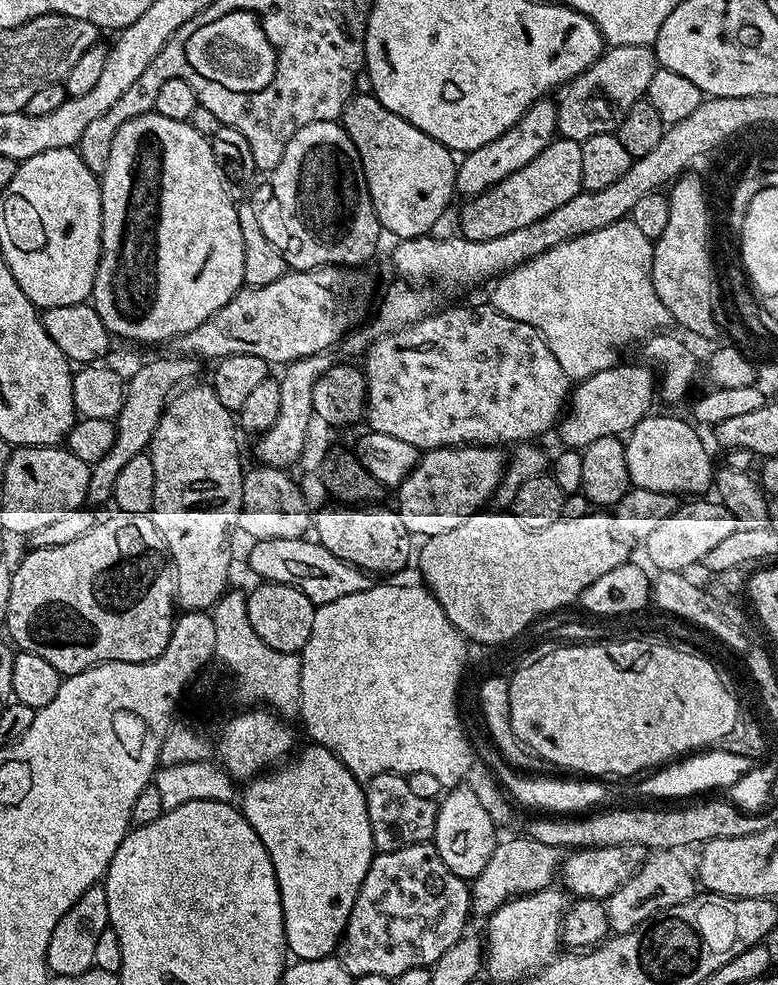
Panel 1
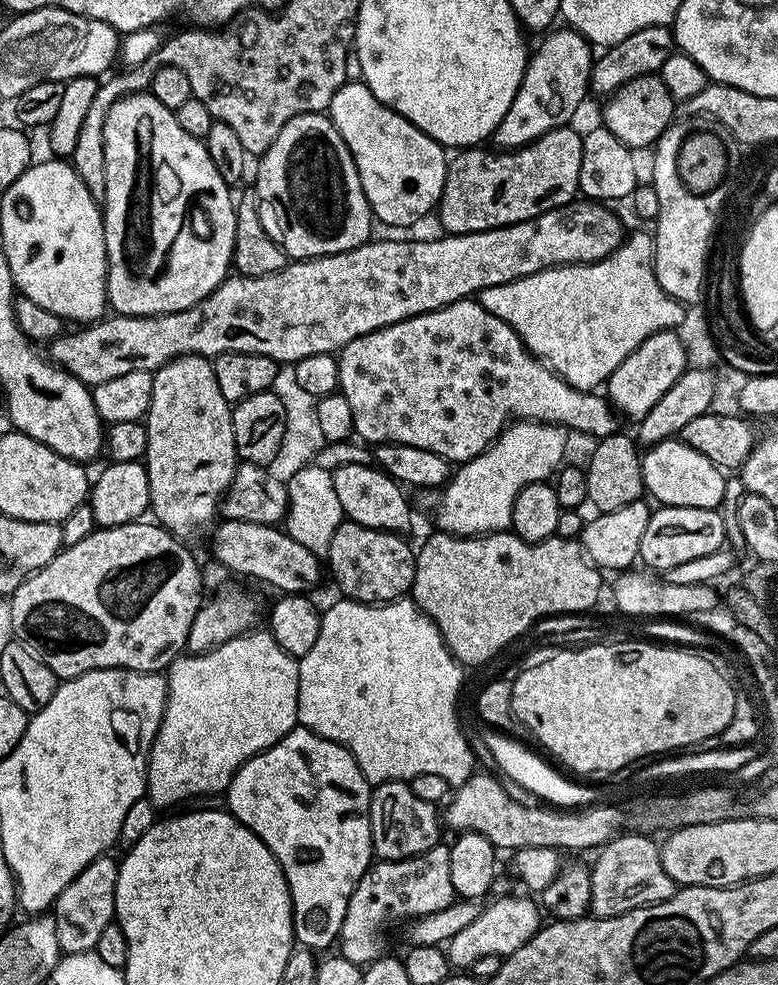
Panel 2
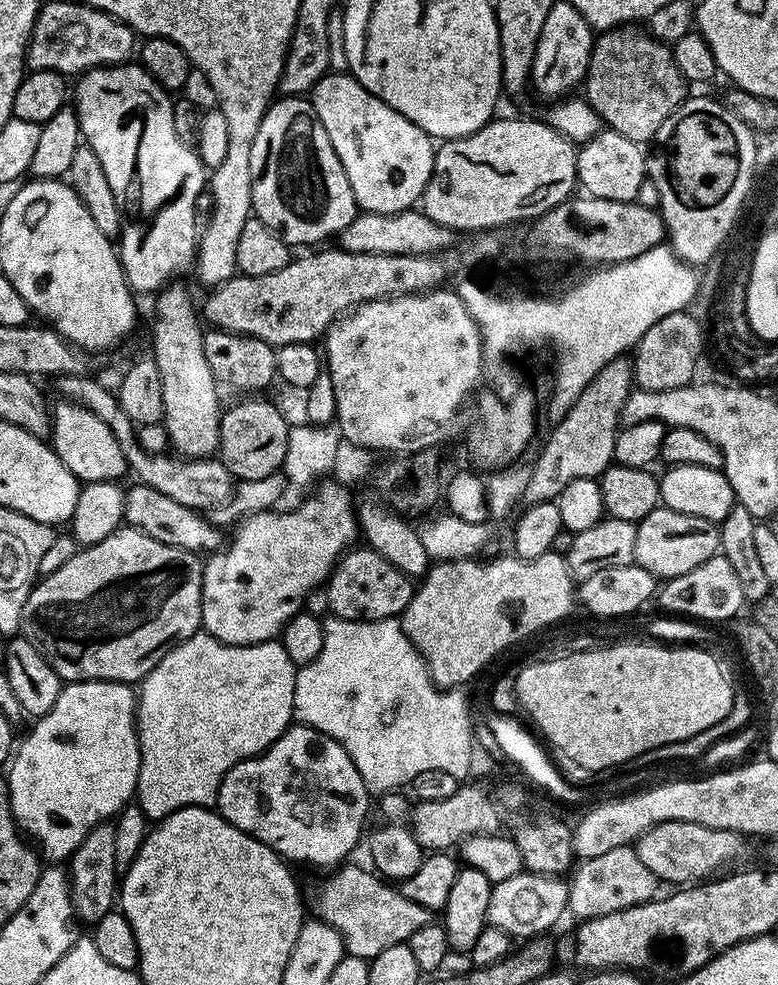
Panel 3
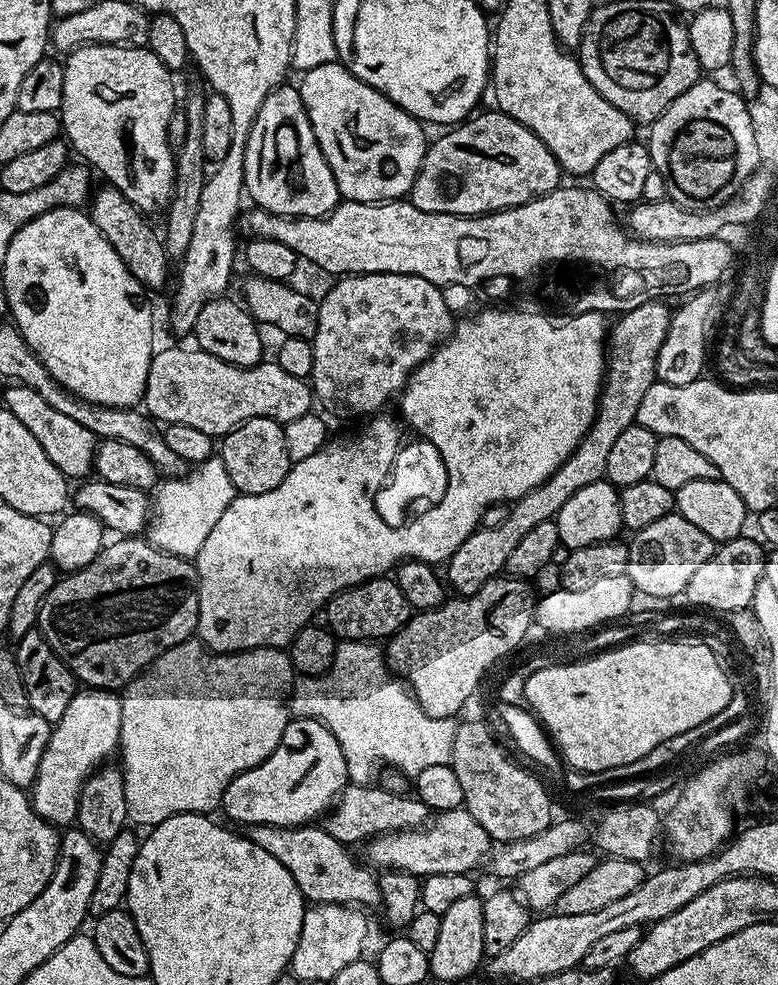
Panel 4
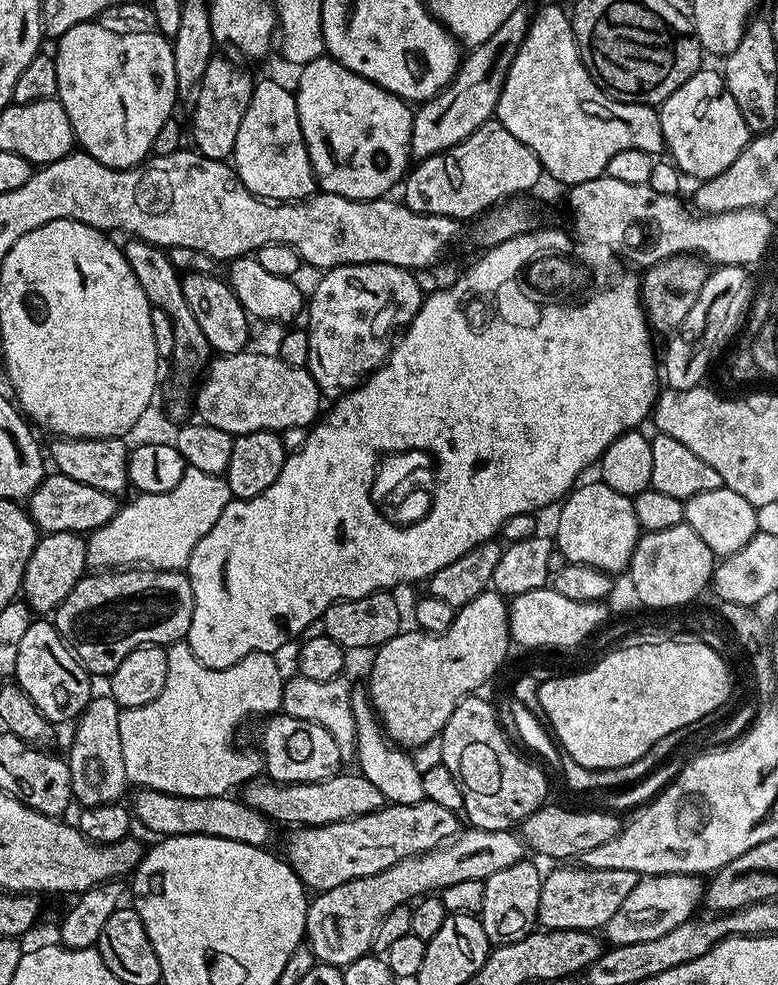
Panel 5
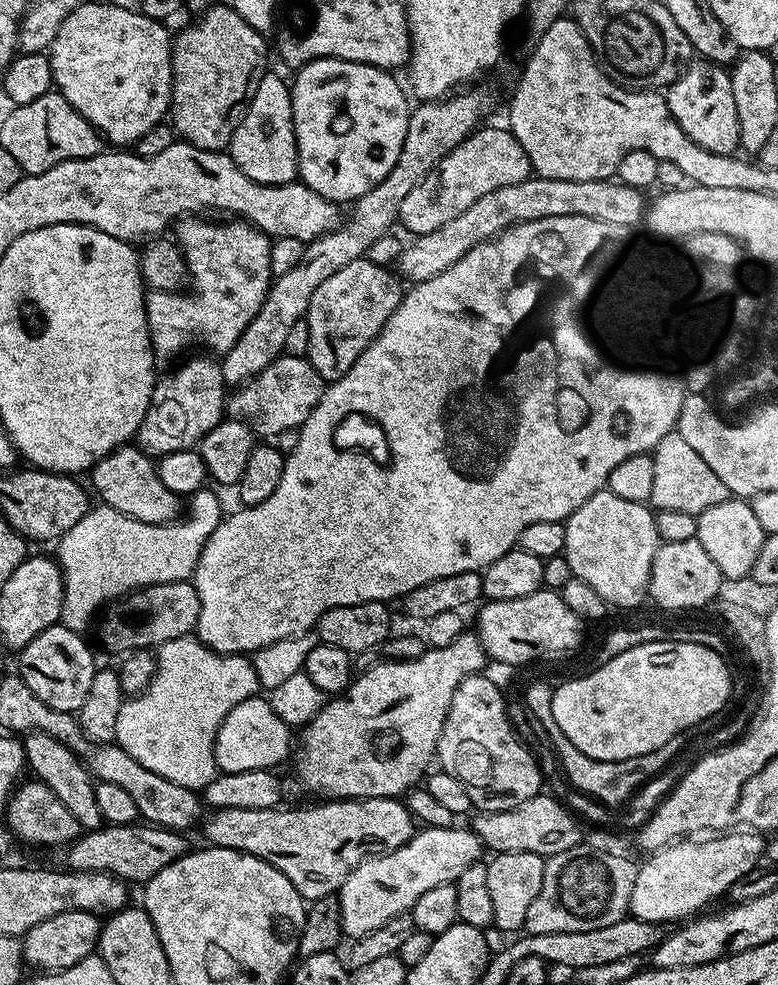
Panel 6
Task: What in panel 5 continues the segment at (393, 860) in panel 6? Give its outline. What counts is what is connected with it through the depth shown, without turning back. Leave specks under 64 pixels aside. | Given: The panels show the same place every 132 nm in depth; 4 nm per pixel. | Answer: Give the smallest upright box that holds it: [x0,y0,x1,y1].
[304,827,526,966]

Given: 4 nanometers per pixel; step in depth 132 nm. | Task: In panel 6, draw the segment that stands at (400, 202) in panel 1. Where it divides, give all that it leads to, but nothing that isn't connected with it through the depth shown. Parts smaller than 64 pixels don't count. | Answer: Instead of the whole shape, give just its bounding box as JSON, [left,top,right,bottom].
[290,56,410,201]

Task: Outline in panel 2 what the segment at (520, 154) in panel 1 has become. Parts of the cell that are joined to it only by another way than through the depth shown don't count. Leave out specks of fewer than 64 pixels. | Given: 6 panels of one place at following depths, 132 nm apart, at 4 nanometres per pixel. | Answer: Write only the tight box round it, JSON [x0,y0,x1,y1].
[490,27,594,149]

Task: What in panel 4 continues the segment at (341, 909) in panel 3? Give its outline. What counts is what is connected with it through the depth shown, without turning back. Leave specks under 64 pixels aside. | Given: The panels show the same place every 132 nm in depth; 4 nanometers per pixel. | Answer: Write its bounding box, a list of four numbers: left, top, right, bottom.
[246,822,380,910]

